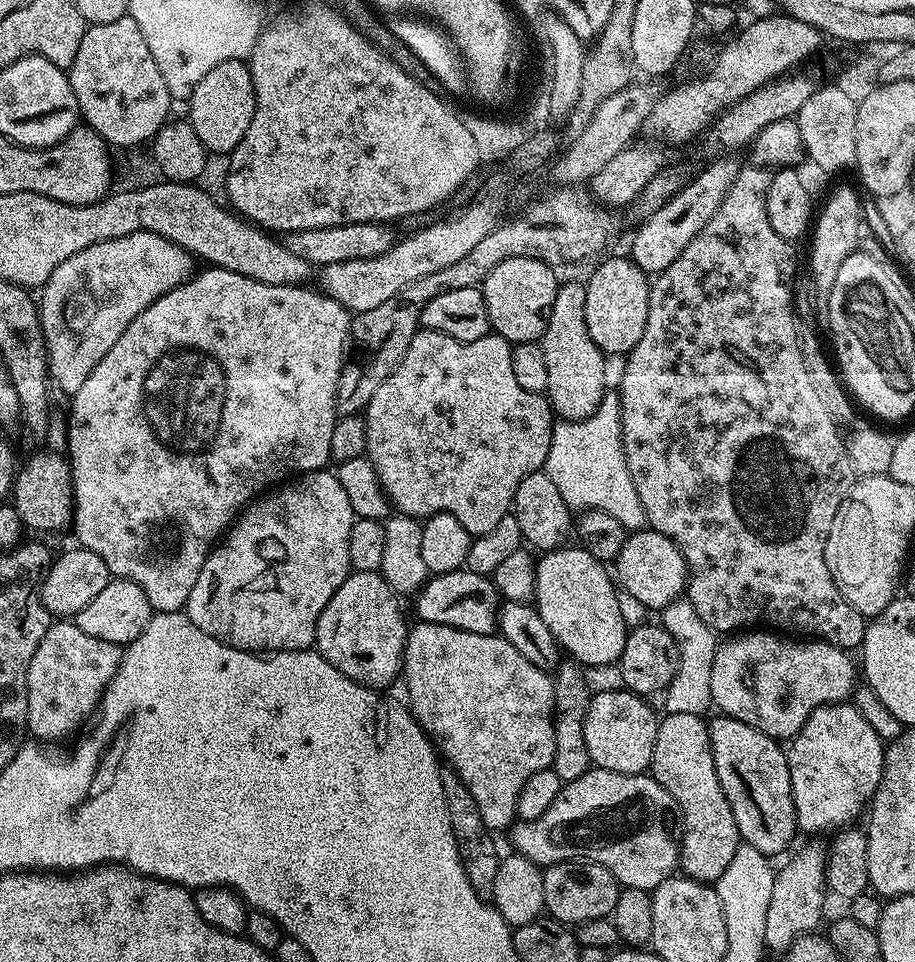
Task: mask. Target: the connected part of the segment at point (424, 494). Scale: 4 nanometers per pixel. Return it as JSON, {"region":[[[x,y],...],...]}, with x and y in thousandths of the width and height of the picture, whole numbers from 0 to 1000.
{"region":[[[469,341],[456,343],[452,347],[439,376],[435,376],[435,380],[426,389],[426,393],[422,393],[422,397],[417,397],[417,401],[413,401],[413,410],[409,410],[409,414],[402,420],[400,429],[397,431],[402,447],[401,473],[404,475],[407,483],[411,485],[420,510],[424,512],[434,533],[467,538],[477,532],[491,532],[496,534],[496,538],[501,538],[501,543],[505,543],[505,547],[509,547],[511,554],[519,559],[540,551],[540,547],[544,547],[544,543],[549,543],[549,538],[561,531],[564,506],[570,501],[570,497],[591,490],[601,472],[605,429],[603,421],[591,409],[570,405],[570,401],[566,401],[566,397],[562,393],[562,380],[557,380],[558,371],[560,358],[541,347],[522,351],[522,356],[501,356],[487,347],[475,345]]]}

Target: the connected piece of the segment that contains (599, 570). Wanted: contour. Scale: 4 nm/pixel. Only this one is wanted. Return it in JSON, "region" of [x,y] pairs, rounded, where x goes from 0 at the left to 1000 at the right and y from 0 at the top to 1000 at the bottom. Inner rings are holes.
{"region":[[[637,568],[604,570],[589,579],[584,627],[592,638],[592,647],[601,651],[609,669],[626,687],[635,691],[670,690],[682,681],[689,656],[680,647],[675,632],[674,608],[664,600],[661,587]]]}

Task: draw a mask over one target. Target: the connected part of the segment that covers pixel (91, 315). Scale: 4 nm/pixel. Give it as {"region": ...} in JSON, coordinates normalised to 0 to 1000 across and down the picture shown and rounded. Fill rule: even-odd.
{"region":[[[163,241],[138,243],[138,247],[120,247],[116,252],[103,252],[103,256],[94,256],[94,260],[85,260],[81,268],[72,268],[68,277],[55,285],[42,304],[44,321],[44,338],[48,344],[50,368],[52,369],[52,393],[58,404],[71,407],[77,414],[89,403],[90,397],[98,393],[103,380],[116,372],[120,360],[133,351],[133,343],[160,322],[177,306],[193,299],[211,286],[212,267],[199,256]]]}

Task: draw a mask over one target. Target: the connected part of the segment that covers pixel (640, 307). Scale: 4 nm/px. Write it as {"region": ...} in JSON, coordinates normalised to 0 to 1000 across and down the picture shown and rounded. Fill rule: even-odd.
{"region":[[[678,266],[664,269],[657,269],[650,275],[652,279],[648,281],[647,288],[640,291],[640,339],[645,351],[657,366],[685,368],[706,343],[710,291],[690,269],[682,267],[681,270]]]}

